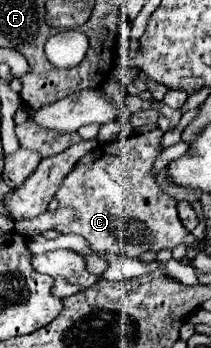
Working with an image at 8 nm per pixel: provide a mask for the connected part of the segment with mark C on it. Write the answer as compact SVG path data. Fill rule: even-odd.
M154 129L98 145L92 153L84 155L62 181L56 193L58 209L54 213L42 213L36 221L20 221L20 231L30 237L46 229L76 233L82 235L96 253L122 253L128 257L140 257L144 251L174 249L178 243L192 245L194 237L184 229L178 217L176 199L160 189L152 171L164 151L160 143L162 131Z

